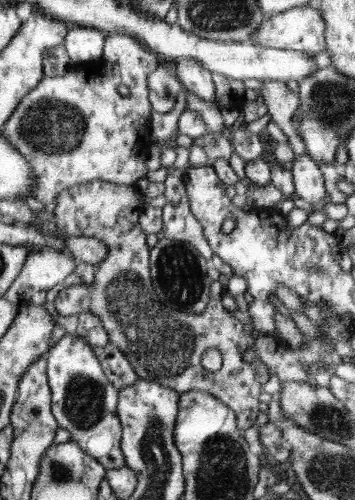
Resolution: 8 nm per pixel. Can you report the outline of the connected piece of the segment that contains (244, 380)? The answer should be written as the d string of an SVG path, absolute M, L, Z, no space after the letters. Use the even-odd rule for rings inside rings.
M100 180L72 186L60 192L54 210L60 234L98 238L108 246L109 252L104 262L94 266L96 272L93 284L71 285L60 291L55 300L55 308L65 316L88 312L100 317L109 333L110 343L117 345L124 353L140 378L168 386L180 395L195 390L211 393L236 410L240 429L250 429L258 417L262 385L268 381L268 368L264 362L246 361L245 351L253 347L254 337L244 333L243 323L222 306L226 287L217 278L211 283L209 302L202 313L188 314L171 310L163 304L155 292L154 283L150 283L148 253L151 253L151 249L146 245L146 235L142 233L142 226L139 224L139 217L144 210L143 199L143 194L134 185L118 185ZM208 348L218 348L222 354L223 362L218 371L208 371L200 363L202 353Z

